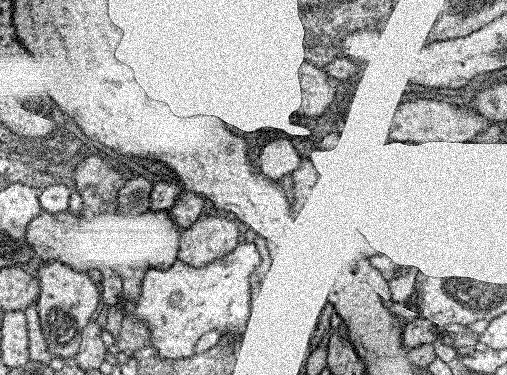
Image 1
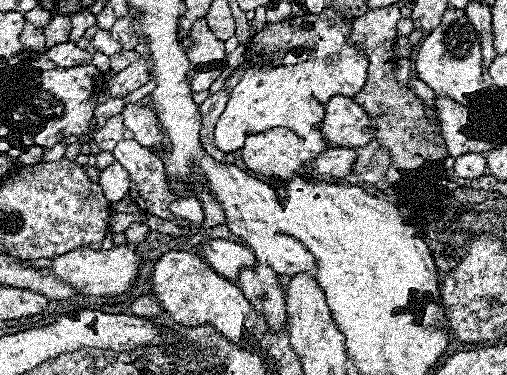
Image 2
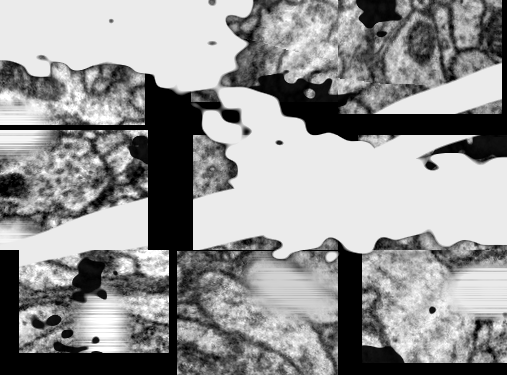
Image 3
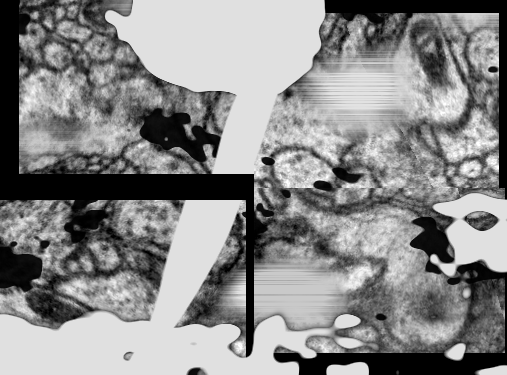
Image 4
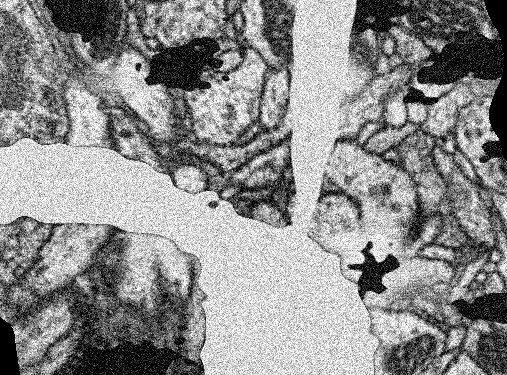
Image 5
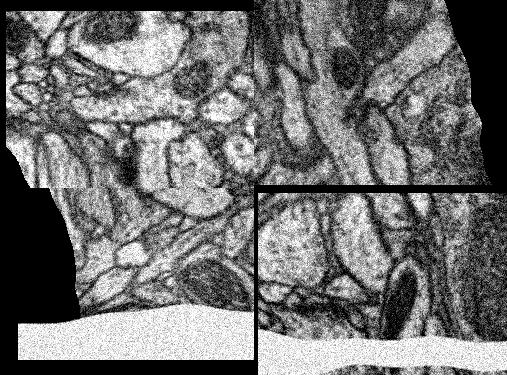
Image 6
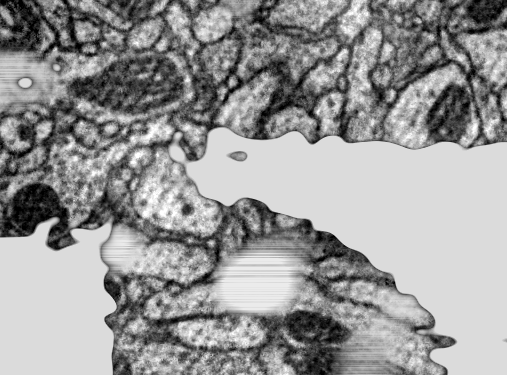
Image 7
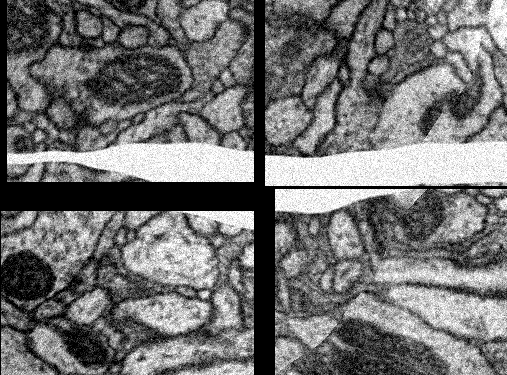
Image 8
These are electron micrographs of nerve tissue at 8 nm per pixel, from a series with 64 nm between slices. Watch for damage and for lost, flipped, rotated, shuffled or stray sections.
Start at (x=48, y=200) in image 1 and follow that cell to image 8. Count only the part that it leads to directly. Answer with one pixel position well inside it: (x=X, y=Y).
(x=506, y=204)

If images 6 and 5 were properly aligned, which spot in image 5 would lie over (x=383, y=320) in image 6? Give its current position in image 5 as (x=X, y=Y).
(x=121, y=39)

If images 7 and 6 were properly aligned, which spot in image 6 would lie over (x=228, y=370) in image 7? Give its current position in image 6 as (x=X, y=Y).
(x=412, y=119)

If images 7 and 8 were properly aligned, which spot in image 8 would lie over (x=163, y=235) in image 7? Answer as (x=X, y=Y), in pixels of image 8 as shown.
(x=151, y=288)

